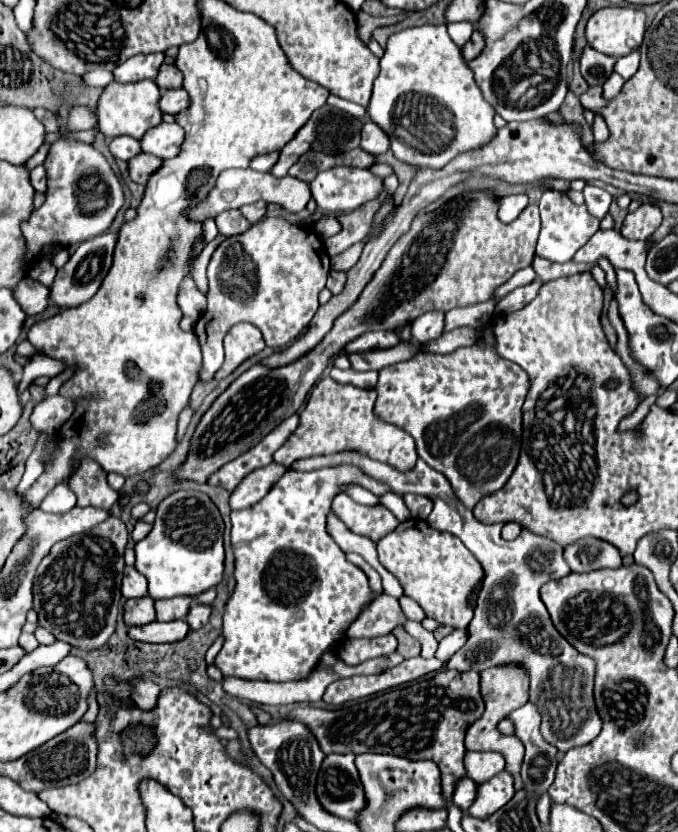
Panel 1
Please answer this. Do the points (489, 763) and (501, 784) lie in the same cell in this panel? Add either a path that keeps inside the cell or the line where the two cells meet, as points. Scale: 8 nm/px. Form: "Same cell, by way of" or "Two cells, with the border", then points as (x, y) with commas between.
Two cells, with the border (477, 784), (489, 781), (492, 777), (495, 777), (497, 774), (500, 774), (505, 768)

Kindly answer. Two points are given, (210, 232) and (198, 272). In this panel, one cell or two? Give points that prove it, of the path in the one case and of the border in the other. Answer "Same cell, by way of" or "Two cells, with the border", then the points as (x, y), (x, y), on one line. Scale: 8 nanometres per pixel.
Two cells, with the border (197, 257), (207, 246), (207, 244), (214, 240), (216, 237), (218, 237), (219, 235)

